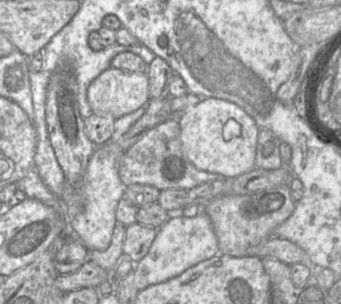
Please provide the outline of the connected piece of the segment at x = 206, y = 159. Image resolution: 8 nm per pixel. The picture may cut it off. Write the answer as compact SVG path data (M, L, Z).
M205 98L178 119L182 151L199 170L234 178L255 168L259 126L242 108L227 100Z

